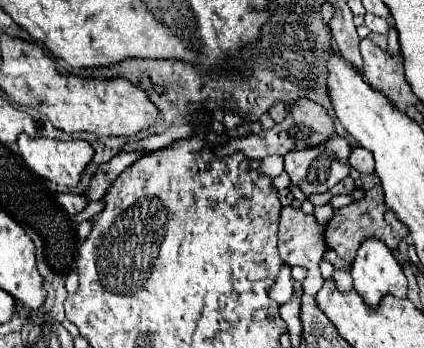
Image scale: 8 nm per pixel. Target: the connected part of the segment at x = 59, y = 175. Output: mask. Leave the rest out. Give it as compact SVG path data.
M19 134L17 148L19 148L21 158L25 160L25 164L33 172L37 172L39 176L43 176L59 186L65 186L65 188L71 188L79 182L81 172L85 170L85 166L93 158L91 144L87 140L81 140L81 138L63 142L63 140L53 140L53 138L29 138L27 134Z

